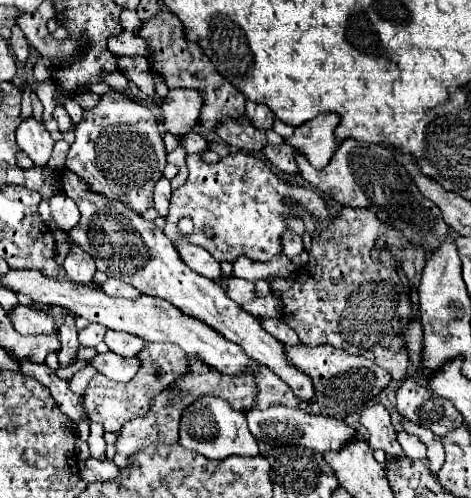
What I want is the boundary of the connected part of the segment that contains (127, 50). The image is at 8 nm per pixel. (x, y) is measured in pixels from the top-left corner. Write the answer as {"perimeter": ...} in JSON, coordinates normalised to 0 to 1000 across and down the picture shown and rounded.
{"perimeter":[[[259,64],[255,72],[238,72],[229,76],[229,96],[242,100],[246,112],[310,112],[310,88],[297,72],[289,72],[285,64]]]}

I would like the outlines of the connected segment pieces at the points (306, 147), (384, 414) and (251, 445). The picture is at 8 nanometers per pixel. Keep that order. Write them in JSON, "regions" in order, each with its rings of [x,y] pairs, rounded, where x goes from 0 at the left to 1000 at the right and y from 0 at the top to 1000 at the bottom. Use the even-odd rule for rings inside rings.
{"regions":[[[[679,229],[667,241],[633,253],[624,273],[607,277],[607,289],[616,289],[633,309],[645,309],[671,341],[684,341],[713,301],[713,249],[718,229]]],[[[811,811],[786,815],[769,827],[764,847],[777,855],[781,863],[781,892],[798,904],[815,904],[820,908],[820,924],[832,920],[854,920],[858,908],[841,884],[841,863],[832,859],[828,847],[828,831]]],[[[433,795],[416,811],[391,823],[382,843],[382,892],[399,904],[412,904],[442,924],[476,924],[484,916],[544,916],[548,888],[527,863],[522,831],[501,827],[488,811],[459,795]]]]}

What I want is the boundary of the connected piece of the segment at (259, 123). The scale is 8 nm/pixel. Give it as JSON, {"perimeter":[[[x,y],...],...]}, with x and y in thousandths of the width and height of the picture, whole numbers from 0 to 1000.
{"perimeter":[[[527,201],[522,205],[522,229],[527,229],[527,241],[535,245],[535,253],[544,253],[552,261],[573,261],[582,249],[582,229],[561,209],[544,209],[544,205]]]}

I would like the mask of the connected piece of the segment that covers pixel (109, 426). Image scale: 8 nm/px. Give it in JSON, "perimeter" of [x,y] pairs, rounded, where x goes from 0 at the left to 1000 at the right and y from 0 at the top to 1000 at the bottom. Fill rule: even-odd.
{"perimeter":[[[310,691],[306,703],[289,715],[297,723],[297,743],[289,747],[289,755],[272,771],[238,767],[221,751],[204,751],[191,763],[191,775],[174,799],[178,823],[187,823],[187,839],[195,847],[212,847],[221,855],[221,863],[251,867],[263,847],[293,839],[293,835],[306,835],[318,823],[323,799],[331,791],[340,791],[340,783],[357,779],[378,755],[399,747],[399,735],[391,727],[395,711],[374,691]]]}

